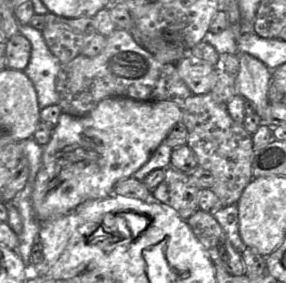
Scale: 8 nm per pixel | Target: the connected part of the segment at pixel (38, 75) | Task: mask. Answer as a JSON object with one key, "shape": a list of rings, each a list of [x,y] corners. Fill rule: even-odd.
{"shape":[[[27,24],[20,25],[19,33],[31,44],[30,59],[23,72],[33,83],[40,109],[58,104],[56,76],[60,61],[47,47],[41,31]]]}

